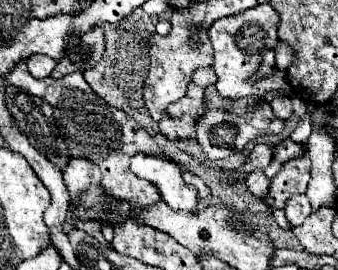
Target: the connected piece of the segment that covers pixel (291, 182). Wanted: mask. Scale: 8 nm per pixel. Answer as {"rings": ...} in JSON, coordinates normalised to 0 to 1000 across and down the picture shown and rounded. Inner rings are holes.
{"rings":[[[896,533],[902,563],[885,585],[855,593],[825,644],[802,667],[796,689],[796,726],[790,726],[790,756],[808,770],[837,770],[849,733],[861,733],[867,719],[902,719],[908,704],[908,674],[914,674],[914,615],[920,615],[920,585],[908,570],[908,533]]]}

